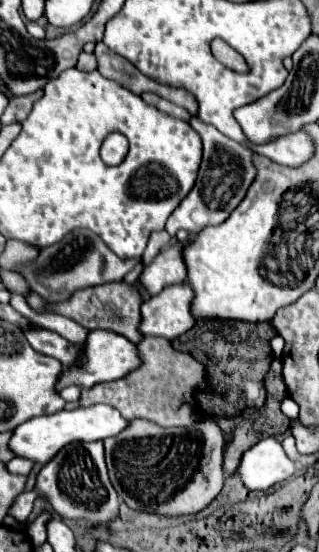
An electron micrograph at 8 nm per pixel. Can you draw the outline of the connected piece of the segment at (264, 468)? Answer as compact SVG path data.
M268 437L250 447L238 465L238 475L248 491L266 491L274 483L286 481L296 471L282 445Z

